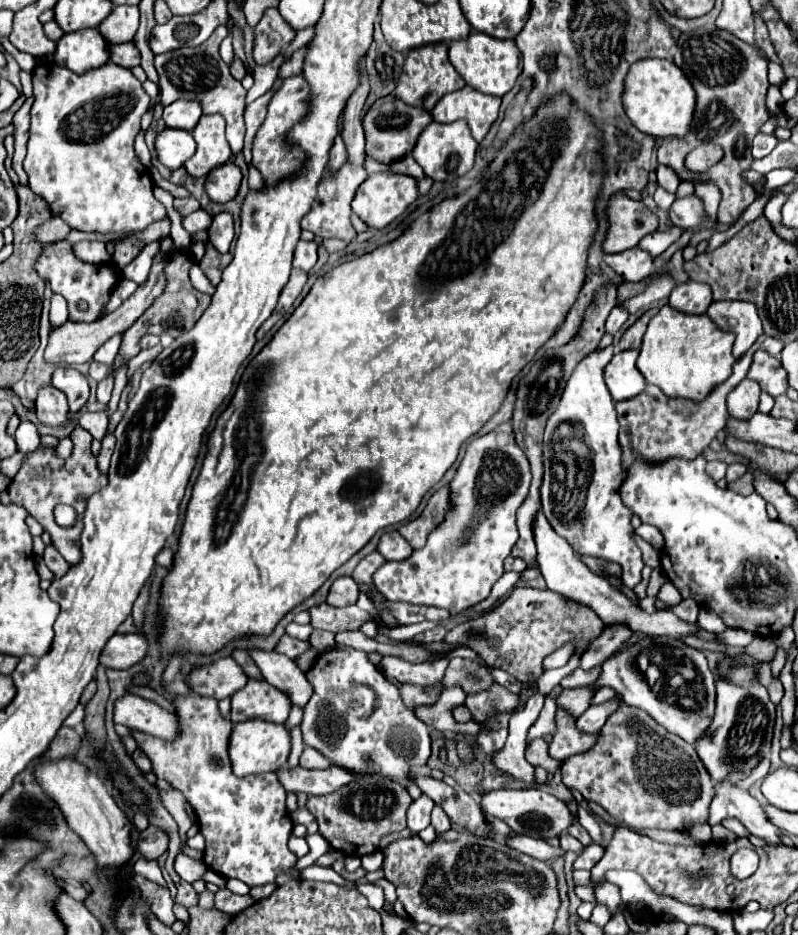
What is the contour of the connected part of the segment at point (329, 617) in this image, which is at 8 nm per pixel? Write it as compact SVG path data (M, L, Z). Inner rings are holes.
M320 602L308 610L310 614L310 626L322 628L330 632L342 632L342 630L356 630L362 622L372 620L364 610L358 606L346 606L346 608L334 608L326 602Z

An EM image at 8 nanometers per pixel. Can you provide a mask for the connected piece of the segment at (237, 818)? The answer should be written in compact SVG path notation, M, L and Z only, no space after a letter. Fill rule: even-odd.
M188 692L186 696L174 696L174 708L180 726L176 740L162 740L138 730L132 730L132 738L150 758L156 778L180 790L194 806L200 832L206 838L206 866L224 878L238 878L250 888L274 882L280 872L298 876L298 872L292 870L298 858L288 850L288 838L294 824L284 806L286 790L276 774L234 776L228 758L232 722L220 716L218 700Z

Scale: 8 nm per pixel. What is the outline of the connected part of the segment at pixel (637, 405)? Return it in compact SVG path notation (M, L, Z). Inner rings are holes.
M762 334L754 342L754 348L750 348L750 352L746 352L746 356L742 356L734 362L730 378L724 384L718 384L714 388L714 392L710 392L710 396L706 396L706 400L702 400L702 402L694 402L694 400L686 400L686 398L670 398L652 384L648 384L642 394L638 394L630 400L616 402L624 468L628 468L636 460L634 452L638 452L638 458L642 458L646 462L662 462L668 458L692 460L692 458L700 456L708 448L710 440L726 426L726 418L728 418L726 396L740 380L746 378L748 368L752 364L752 356L756 350L760 350L764 338L766 338L766 334Z

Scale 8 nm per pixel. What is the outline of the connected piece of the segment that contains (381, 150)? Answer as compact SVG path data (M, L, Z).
M386 96L386 98L378 98L374 102L374 106L366 112L364 116L364 132L366 132L366 154L372 156L374 160L382 162L382 164L390 164L394 160L400 160L404 156L408 156L414 150L414 144L418 140L418 136L422 134L422 130L432 122L432 116L428 110L424 108L416 108L416 106L408 106L402 100L398 100L396 96Z

